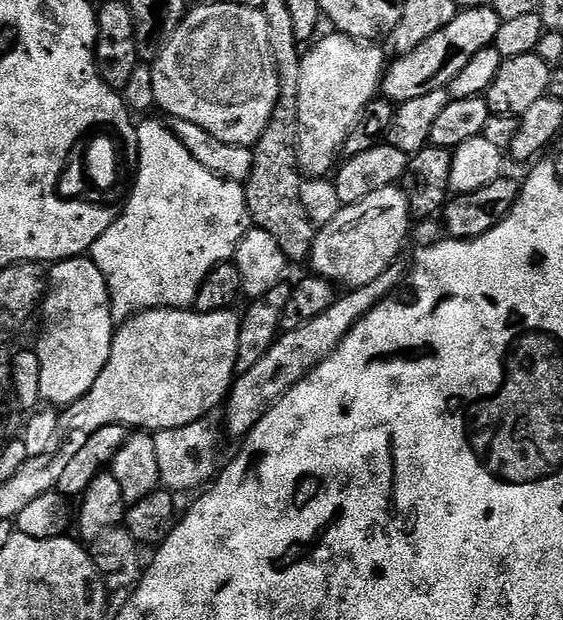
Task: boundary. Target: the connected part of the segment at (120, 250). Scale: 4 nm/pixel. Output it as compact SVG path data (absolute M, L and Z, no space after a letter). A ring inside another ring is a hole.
M140 122L135 126L137 160L133 195L125 206L125 214L114 217L111 228L95 240L91 257L103 272L109 289L114 323L120 324L148 310L184 310L192 307L199 296L203 280L221 262L230 261L237 246L251 229L245 188L240 182L219 177L203 168L187 148L162 122Z

